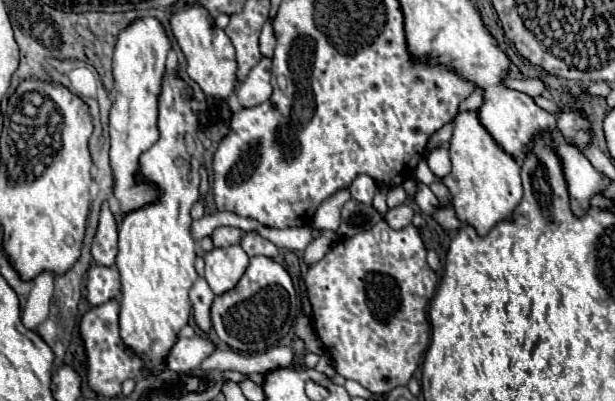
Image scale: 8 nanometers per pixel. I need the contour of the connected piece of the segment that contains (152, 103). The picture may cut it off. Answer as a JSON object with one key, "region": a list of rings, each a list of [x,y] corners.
{"region":[[[148,17],[148,19],[138,19],[134,21],[128,29],[124,29],[124,33],[120,33],[116,49],[114,49],[114,89],[116,89],[116,99],[114,105],[110,109],[110,167],[112,167],[112,175],[114,175],[114,197],[120,203],[120,217],[118,217],[118,225],[122,225],[122,219],[132,213],[138,211],[150,203],[156,203],[162,195],[162,191],[150,183],[150,181],[140,181],[138,173],[140,173],[140,155],[144,151],[148,151],[158,139],[160,139],[160,131],[158,131],[158,97],[162,93],[162,79],[164,79],[164,71],[166,71],[166,55],[170,51],[170,41],[164,33],[164,27]]]}

